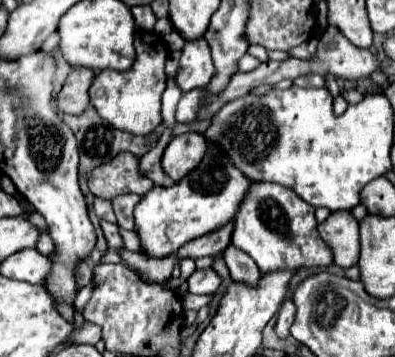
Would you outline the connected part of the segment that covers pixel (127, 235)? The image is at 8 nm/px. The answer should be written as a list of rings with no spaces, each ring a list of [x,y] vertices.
[[[120,229],[122,237],[124,237],[124,245],[128,251],[136,251],[136,253],[144,253],[144,247],[140,247],[140,235],[136,235],[136,231],[124,231]]]

